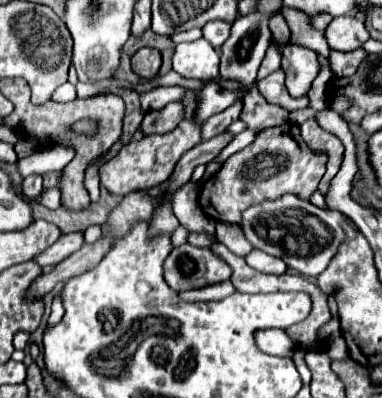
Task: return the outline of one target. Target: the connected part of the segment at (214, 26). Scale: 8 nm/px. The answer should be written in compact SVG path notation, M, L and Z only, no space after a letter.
M215 20L215 22L207 22L201 30L203 30L203 38L207 38L209 44L219 50L221 44L229 38L231 24L229 24L229 22L223 22L223 20L221 20L221 22Z

